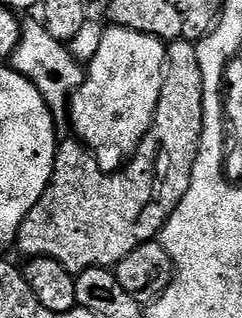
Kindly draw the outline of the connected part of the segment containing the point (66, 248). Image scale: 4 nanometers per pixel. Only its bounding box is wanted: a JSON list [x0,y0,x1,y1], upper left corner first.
[16,40,203,274]

